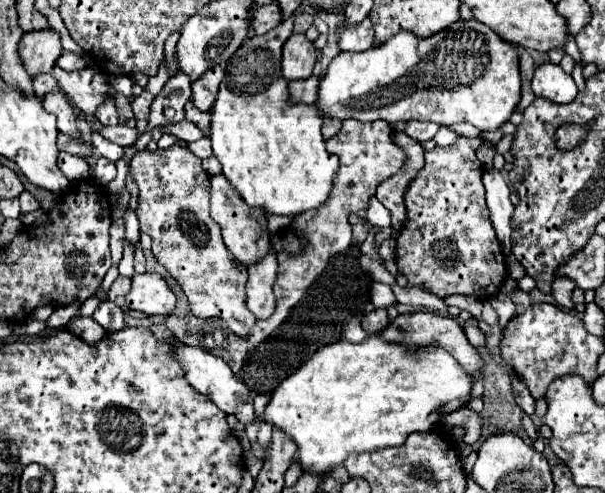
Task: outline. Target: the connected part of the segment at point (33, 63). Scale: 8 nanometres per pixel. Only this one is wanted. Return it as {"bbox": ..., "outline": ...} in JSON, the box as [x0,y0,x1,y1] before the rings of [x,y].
{"bbox":[19,29,63,77],"outline":[[[53,29],[23,33],[19,41],[19,57],[29,77],[51,73],[61,51],[63,47],[59,41],[59,33],[55,33]]]}

